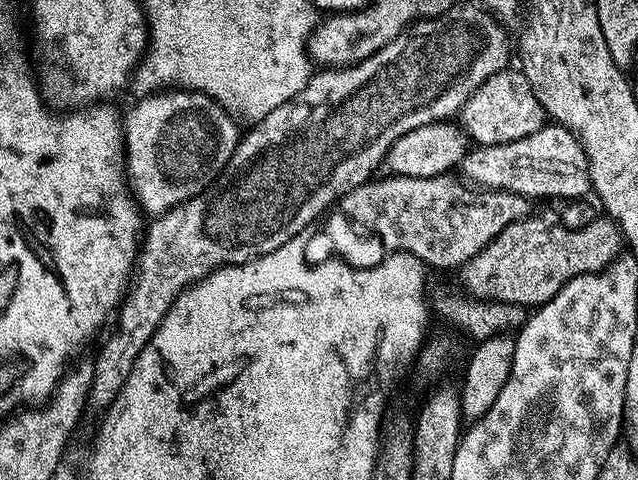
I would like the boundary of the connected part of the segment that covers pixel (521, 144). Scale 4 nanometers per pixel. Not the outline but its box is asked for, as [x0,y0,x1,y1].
[459,125,591,201]

